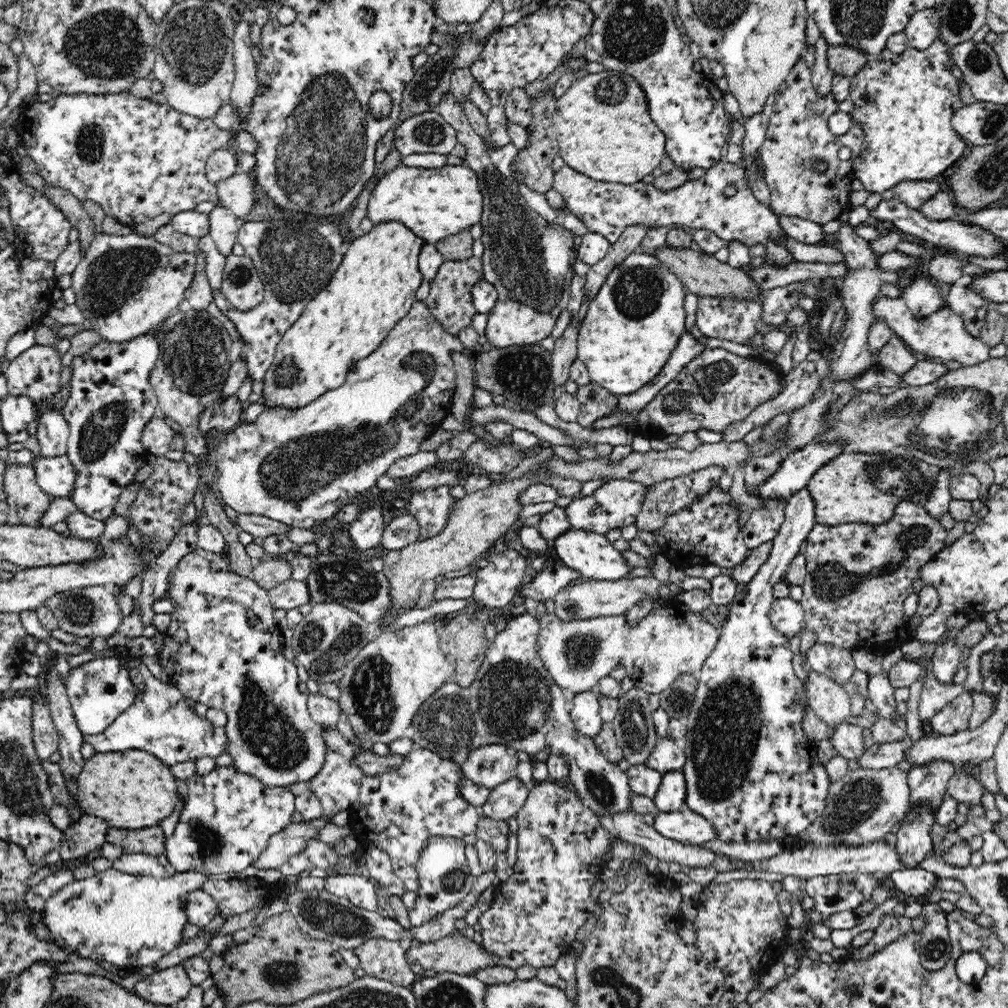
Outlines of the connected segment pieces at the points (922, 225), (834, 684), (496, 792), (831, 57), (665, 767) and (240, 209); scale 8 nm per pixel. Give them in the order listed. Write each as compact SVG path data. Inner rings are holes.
M894 196L887 200L880 200L875 207L873 210L869 210L870 217L876 219L876 221L892 223L902 233L924 239L932 247L944 246L944 248L949 248L950 251L960 251L964 255L984 256L984 258L998 257L1000 252L1006 250L1006 247L1004 247L1005 240L1001 240L996 235L987 234L980 226L971 226L954 219L944 221L926 219L926 216L919 209L910 208Z
M814 670L806 672L803 680L808 705L819 718L832 724L840 724L851 715L850 698L842 683Z
M515 776L490 789L486 802L478 808L479 817L506 821L522 808L527 796L528 789L524 788L524 784Z
M831 45L827 52L828 66L834 74L854 77L871 58L870 54L850 45Z
M668 736L657 740L656 746L652 748L652 752L644 764L648 768L666 773L681 771L684 762L686 762L686 757L684 757L682 746L676 744L676 741Z
M238 171L228 178L217 182L217 198L219 203L230 208L239 219L249 216L254 204L255 183L247 173Z

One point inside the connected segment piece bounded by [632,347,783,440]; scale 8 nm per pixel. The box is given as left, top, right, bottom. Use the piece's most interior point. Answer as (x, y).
(717, 388)

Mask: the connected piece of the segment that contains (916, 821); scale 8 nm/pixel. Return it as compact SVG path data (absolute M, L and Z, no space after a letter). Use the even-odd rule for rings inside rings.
M925 802L910 804L895 833L899 859L905 868L914 868L933 850L930 828L935 823L933 808Z

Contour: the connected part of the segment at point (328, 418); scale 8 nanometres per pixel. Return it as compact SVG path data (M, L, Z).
M424 300L414 301L408 314L398 321L396 326L388 332L387 337L380 343L380 346L368 358L358 360L354 366L348 370L346 380L342 386L338 386L334 390L329 390L313 400L306 406L301 406L297 409L286 409L286 407L274 407L262 411L254 422L242 422L236 428L226 433L223 438L218 441L213 450L215 470L215 487L220 491L222 497L221 502L226 506L230 506L240 514L257 514L266 516L288 524L291 527L311 529L316 520L328 520L346 504L354 501L354 498L360 493L374 490L376 482L380 476L384 476L388 472L388 468L399 458L412 456L420 451L420 444L430 436L438 427L441 426L442 420L451 414L451 398L455 391L456 371L454 362L452 361L452 352L460 352L465 356L473 355L466 348L457 335L450 334L447 330L435 319L431 313L430 307Z

